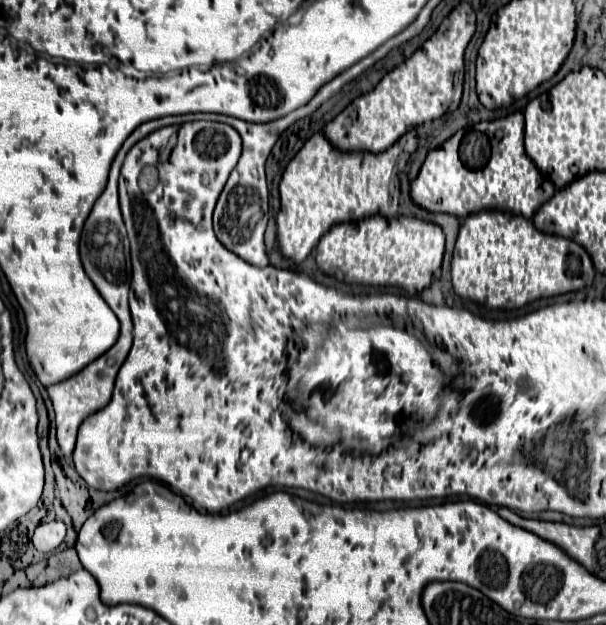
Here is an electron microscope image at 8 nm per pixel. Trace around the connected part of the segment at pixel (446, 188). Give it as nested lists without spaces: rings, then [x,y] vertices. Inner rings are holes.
[[[516,111],[508,117],[486,121],[480,127],[480,131],[476,133],[476,137],[472,135],[472,139],[466,139],[468,133],[470,131],[462,129],[462,131],[454,133],[446,143],[442,143],[440,147],[436,147],[428,153],[418,177],[412,181],[414,203],[418,203],[420,207],[424,207],[428,211],[444,211],[444,213],[452,213],[456,217],[468,217],[470,213],[476,213],[482,209],[498,209],[498,211],[510,211],[514,215],[524,215],[524,217],[532,219],[534,211],[546,199],[550,199],[554,195],[556,187],[552,185],[552,181],[548,177],[544,177],[540,173],[540,169],[532,163],[532,159],[524,151],[524,115],[520,111]]]

